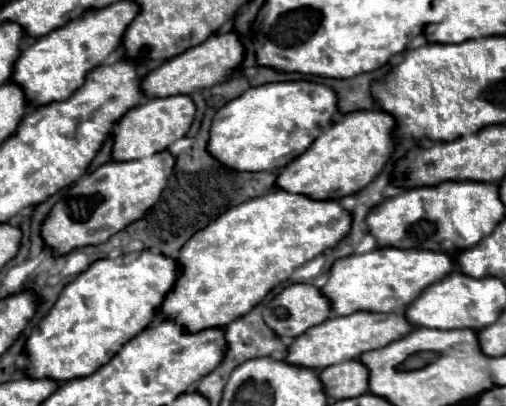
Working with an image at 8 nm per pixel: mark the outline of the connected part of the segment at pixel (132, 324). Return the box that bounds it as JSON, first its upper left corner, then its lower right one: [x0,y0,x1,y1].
[26,250,182,382]

